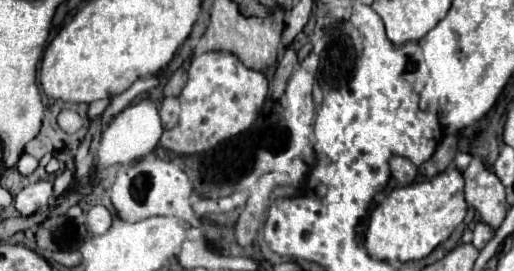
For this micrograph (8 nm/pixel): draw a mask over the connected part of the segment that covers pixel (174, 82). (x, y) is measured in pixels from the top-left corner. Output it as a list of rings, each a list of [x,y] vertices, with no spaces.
[[[176,70],[176,72],[168,78],[168,82],[166,82],[166,86],[164,86],[164,96],[178,96],[178,94],[182,92],[184,84],[186,84],[186,72],[184,72],[184,70]]]

